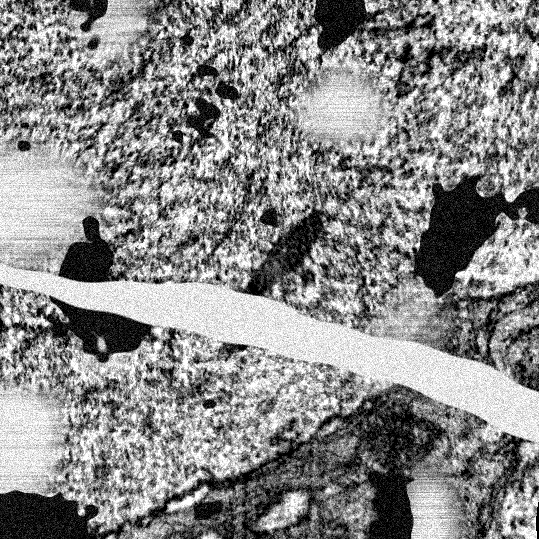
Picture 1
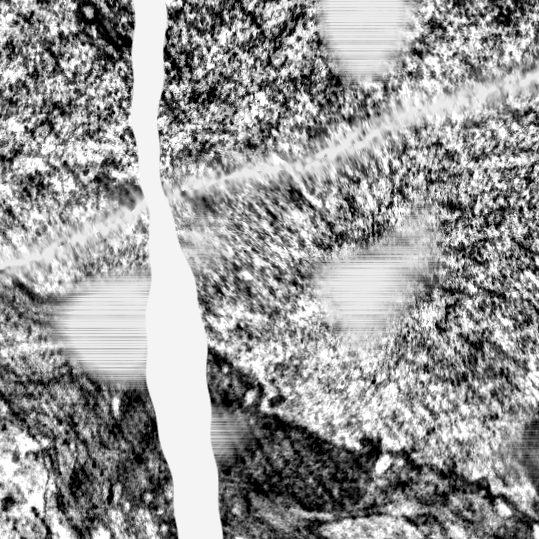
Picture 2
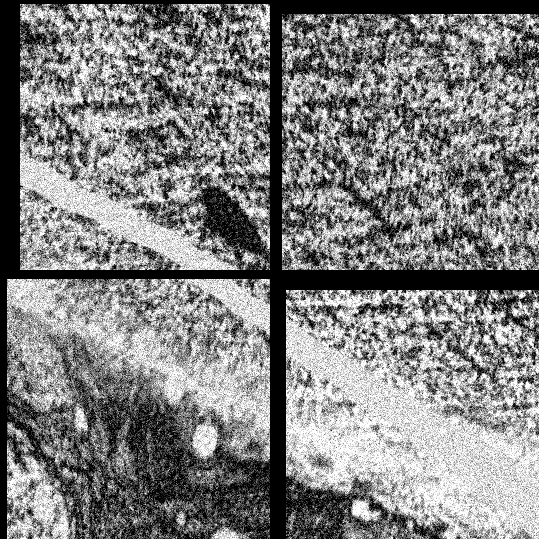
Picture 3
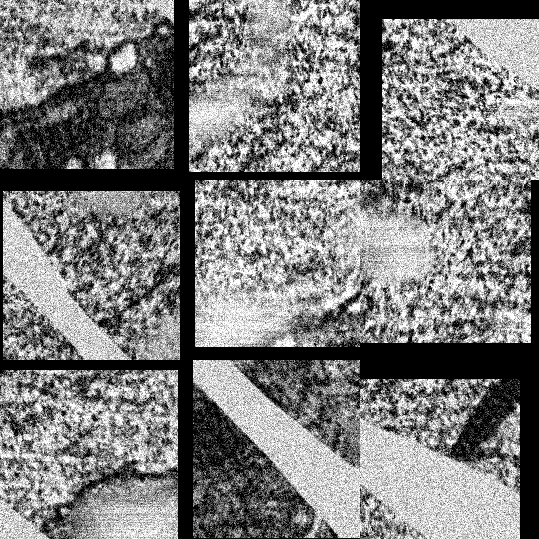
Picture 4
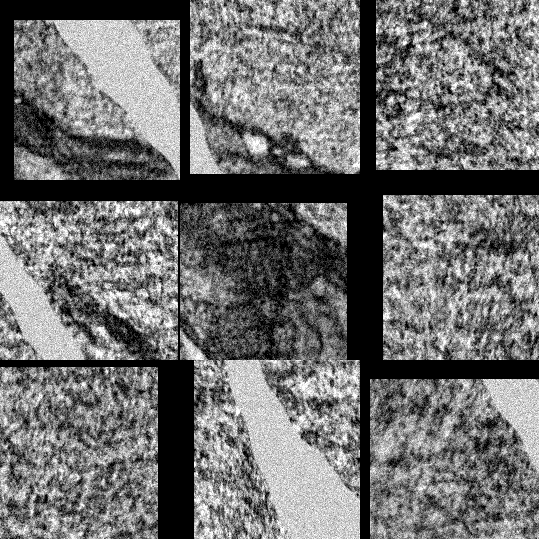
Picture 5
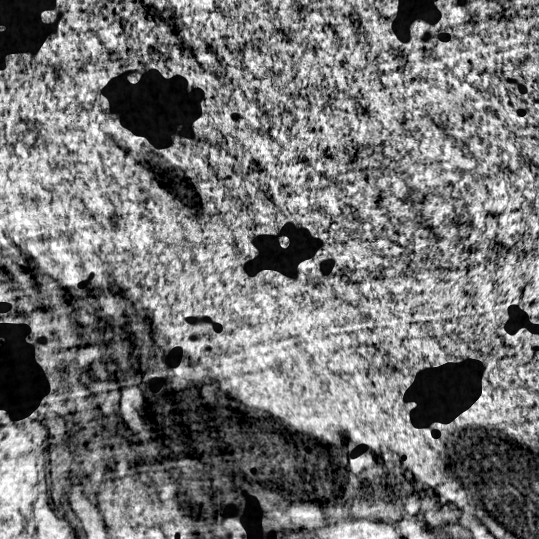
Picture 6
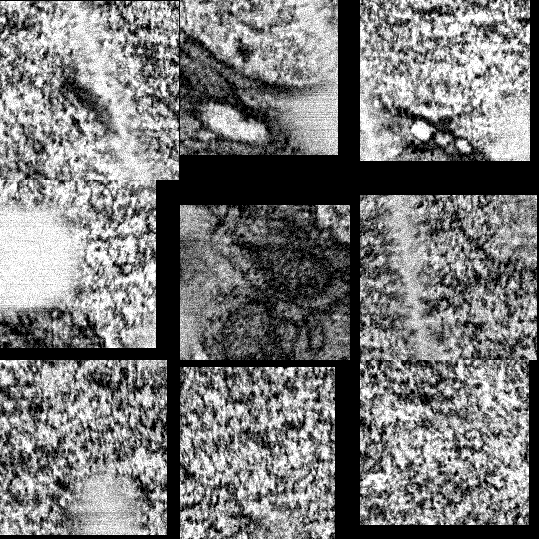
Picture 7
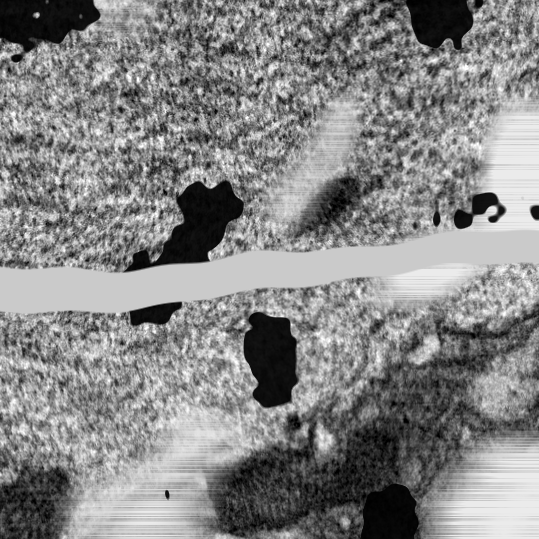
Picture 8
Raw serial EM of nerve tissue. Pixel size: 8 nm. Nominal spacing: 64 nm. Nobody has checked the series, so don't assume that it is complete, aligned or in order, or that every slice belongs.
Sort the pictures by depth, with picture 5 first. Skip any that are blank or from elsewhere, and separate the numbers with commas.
5, 7, 1, 4, 3, 8, 2, 6

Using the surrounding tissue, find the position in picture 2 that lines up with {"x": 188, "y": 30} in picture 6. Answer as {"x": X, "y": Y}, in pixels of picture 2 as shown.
{"x": 187, "y": 65}

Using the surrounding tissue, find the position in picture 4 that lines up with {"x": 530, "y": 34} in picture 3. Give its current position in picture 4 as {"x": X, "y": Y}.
{"x": 47, "y": 237}

